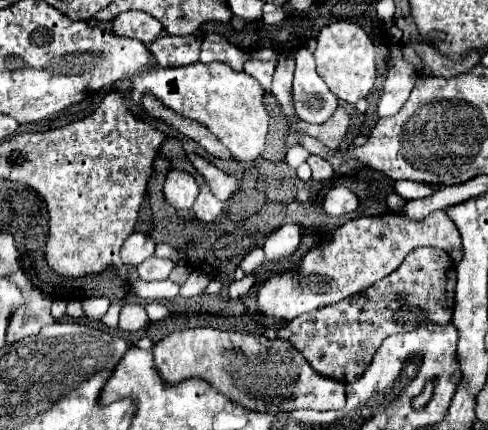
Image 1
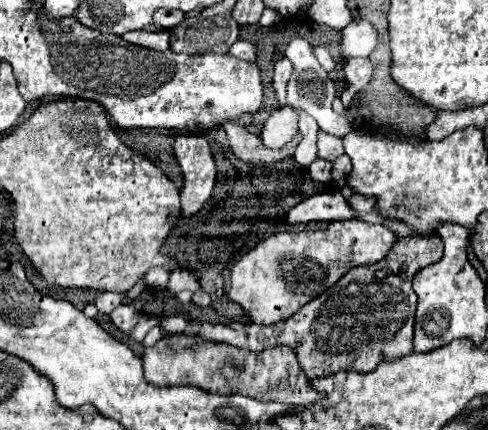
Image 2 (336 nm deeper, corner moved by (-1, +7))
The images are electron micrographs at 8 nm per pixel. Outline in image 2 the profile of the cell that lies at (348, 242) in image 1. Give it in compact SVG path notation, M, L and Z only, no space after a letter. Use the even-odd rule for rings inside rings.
M335 221L323 231L281 231L265 237L249 249L231 271L231 289L227 299L241 305L257 325L273 325L291 317L305 303L319 297L335 285L351 267L381 261L391 249L397 235L365 221Z

